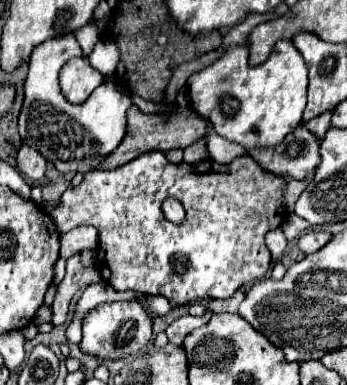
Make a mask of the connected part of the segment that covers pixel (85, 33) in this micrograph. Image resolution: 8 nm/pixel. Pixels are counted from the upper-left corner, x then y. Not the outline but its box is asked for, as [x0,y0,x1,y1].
[76,21,100,57]

